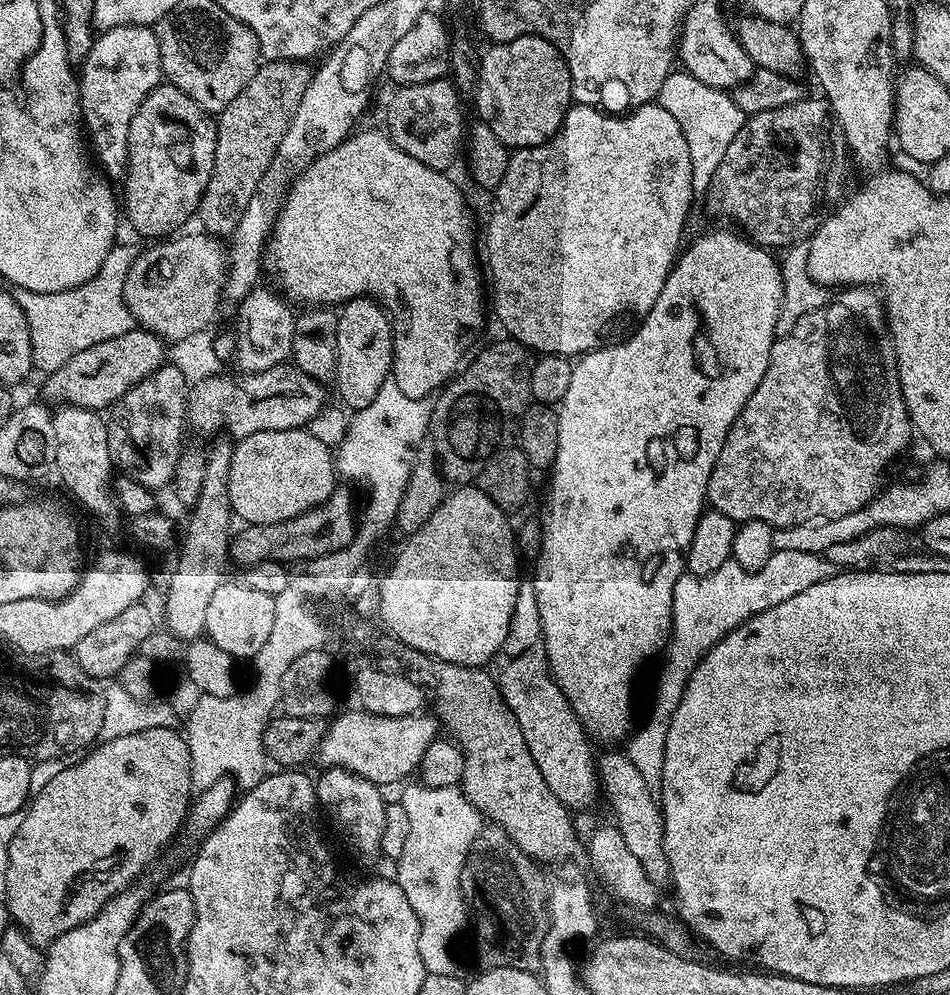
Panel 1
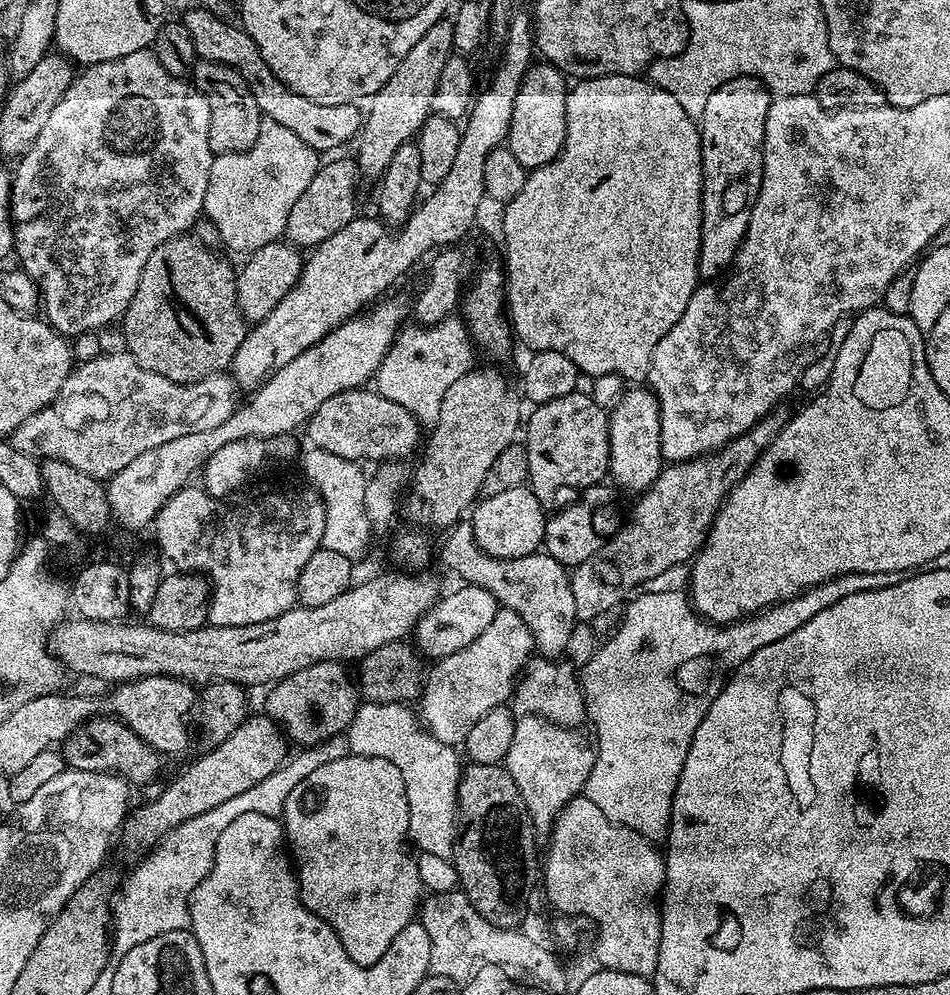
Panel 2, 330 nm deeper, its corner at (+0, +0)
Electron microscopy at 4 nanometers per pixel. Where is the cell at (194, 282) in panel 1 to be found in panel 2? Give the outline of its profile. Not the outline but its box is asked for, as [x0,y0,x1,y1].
[284,159,358,250]

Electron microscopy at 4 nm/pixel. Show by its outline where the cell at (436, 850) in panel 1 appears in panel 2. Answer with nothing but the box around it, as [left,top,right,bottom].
[347,703,462,858]

